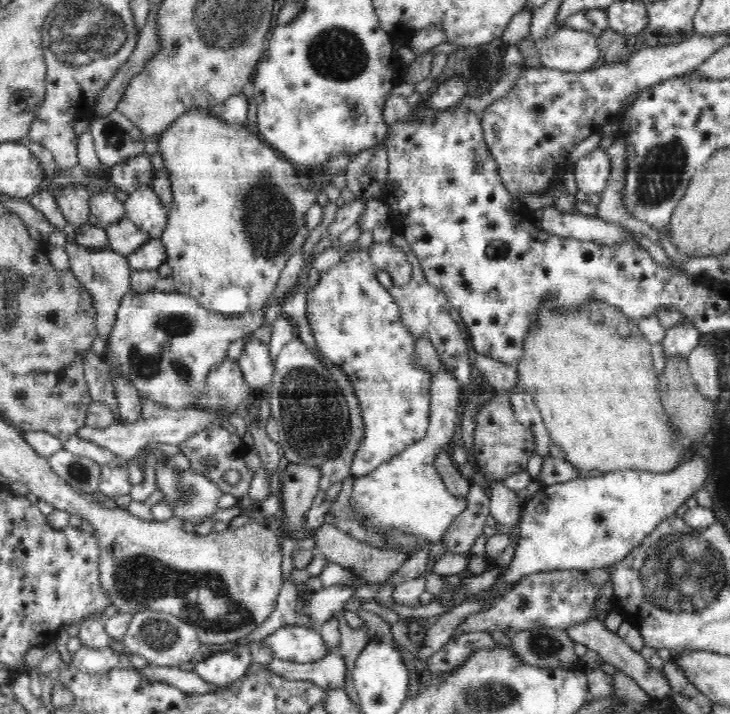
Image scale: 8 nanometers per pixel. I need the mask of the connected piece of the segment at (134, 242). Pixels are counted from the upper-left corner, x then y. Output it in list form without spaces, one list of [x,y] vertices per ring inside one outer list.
[[[125,216],[112,224],[107,224],[105,231],[109,242],[108,248],[126,258],[132,252],[140,250],[140,246],[144,246],[146,241],[152,240],[148,232],[138,228],[136,224]]]

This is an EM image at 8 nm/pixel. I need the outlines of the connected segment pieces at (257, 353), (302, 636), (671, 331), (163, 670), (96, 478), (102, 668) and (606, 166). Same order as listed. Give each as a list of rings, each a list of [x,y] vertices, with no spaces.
[[[258,339],[247,340],[238,363],[252,391],[260,390],[271,383],[275,370],[269,345]]]
[[[288,625],[276,629],[262,640],[273,656],[294,663],[315,663],[328,655],[328,647],[317,629]]]
[[[682,318],[683,321],[665,329],[666,338],[662,340],[664,355],[668,362],[674,362],[674,358],[687,358],[695,346],[699,345],[700,331],[692,323],[692,319]]]
[[[148,664],[138,669],[138,671],[140,671],[146,679],[164,681],[190,694],[204,694],[210,691],[218,692],[226,687],[229,689],[232,686],[232,683],[225,686],[214,686],[206,682],[199,674],[196,674],[196,672],[188,667],[164,667]]]
[[[59,450],[47,458],[52,471],[69,486],[87,494],[98,494],[101,482],[101,465],[87,457],[75,456]]]
[[[82,645],[70,658],[67,667],[74,667],[80,672],[104,673],[113,668],[120,668],[127,664],[130,653],[116,651],[112,646],[90,648]]]
[[[598,147],[575,162],[574,172],[578,189],[588,195],[600,195],[608,186],[611,173],[610,157],[605,150]]]

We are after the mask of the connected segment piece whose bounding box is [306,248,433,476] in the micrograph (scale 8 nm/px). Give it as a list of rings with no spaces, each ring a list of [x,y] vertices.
[[[370,248],[346,250],[337,263],[327,271],[321,272],[316,286],[307,291],[306,318],[315,343],[321,354],[338,366],[346,374],[350,386],[354,388],[361,408],[361,417],[366,424],[366,436],[362,446],[353,456],[354,464],[351,474],[356,476],[371,475],[382,462],[388,462],[392,456],[407,450],[410,444],[419,443],[426,436],[426,428],[430,426],[431,416],[431,380],[429,372],[414,366],[413,348],[415,337],[410,328],[402,321],[402,308],[376,278],[378,269],[372,261]]]

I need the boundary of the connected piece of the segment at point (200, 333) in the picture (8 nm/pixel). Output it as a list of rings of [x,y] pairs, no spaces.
[[[304,248],[287,260],[271,300],[264,307],[242,315],[217,314],[206,310],[196,299],[178,291],[126,293],[120,300],[116,320],[105,342],[104,361],[107,371],[119,372],[121,377],[137,388],[141,398],[149,398],[166,408],[190,408],[204,389],[208,372],[227,358],[230,344],[262,326],[272,304],[282,302],[306,264]]]

